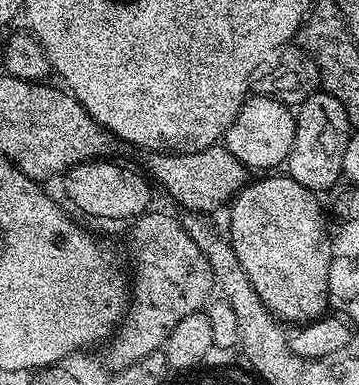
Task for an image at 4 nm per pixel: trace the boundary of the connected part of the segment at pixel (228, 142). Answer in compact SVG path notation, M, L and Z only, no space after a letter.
M250 95L240 107L234 122L226 128L224 148L247 170L274 171L277 165L282 167L287 164L296 131L295 110L291 106L280 103L274 97Z

